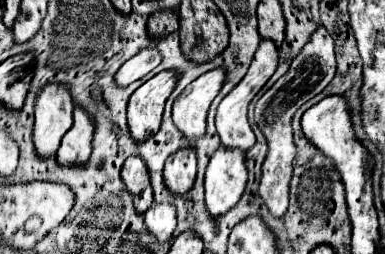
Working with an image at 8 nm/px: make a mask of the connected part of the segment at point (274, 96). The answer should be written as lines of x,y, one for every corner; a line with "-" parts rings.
319,26
311,40
303,46
303,52
295,56
291,62
291,68
287,74
283,74
257,102
255,106
255,122
259,124
261,132
267,138
269,152
263,162
263,174
261,174
261,184
259,184
259,194
269,206
269,210
281,218
287,212
289,206
289,180
293,176
293,160
295,160
295,140
293,140
293,128
291,120
293,114
299,110
301,104
317,96
335,76
335,52
333,52
333,38
329,32

